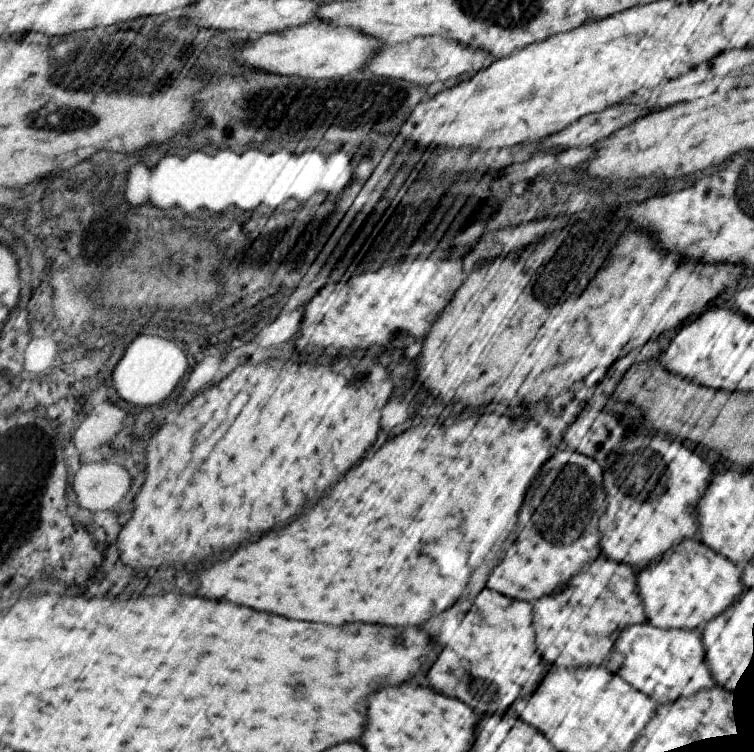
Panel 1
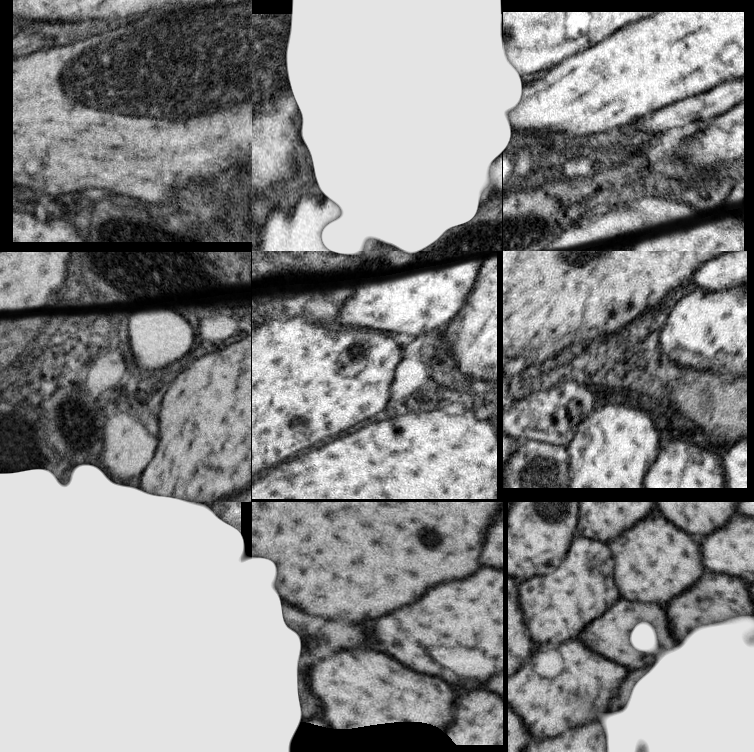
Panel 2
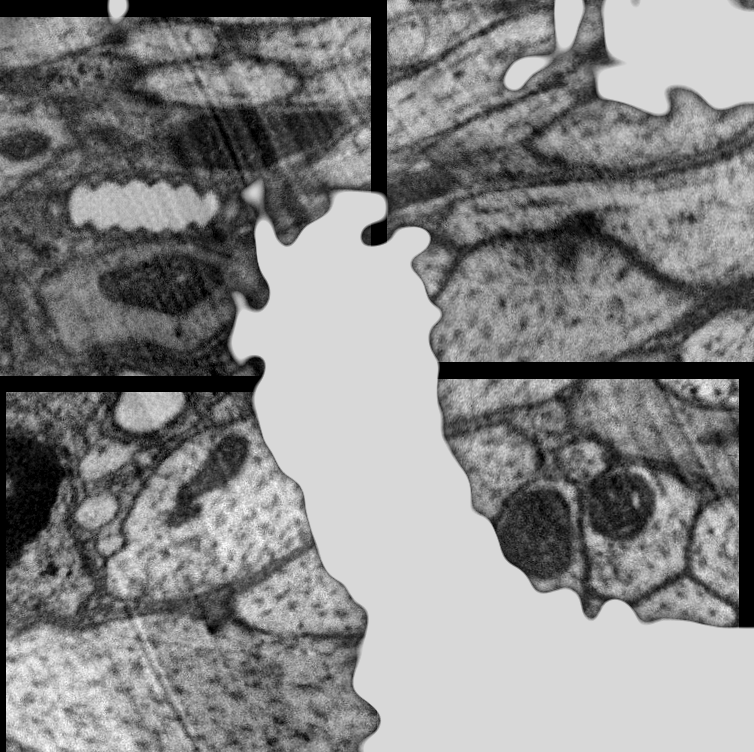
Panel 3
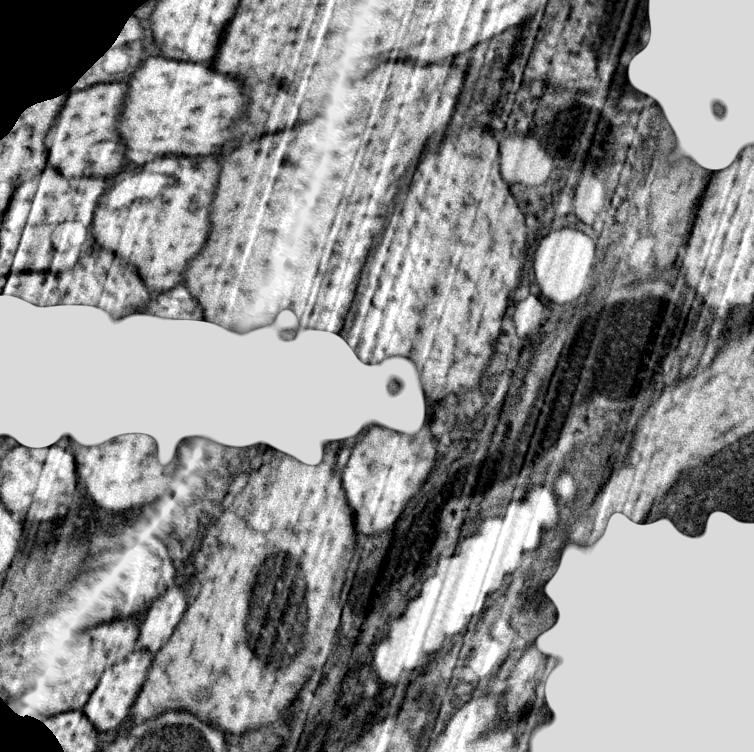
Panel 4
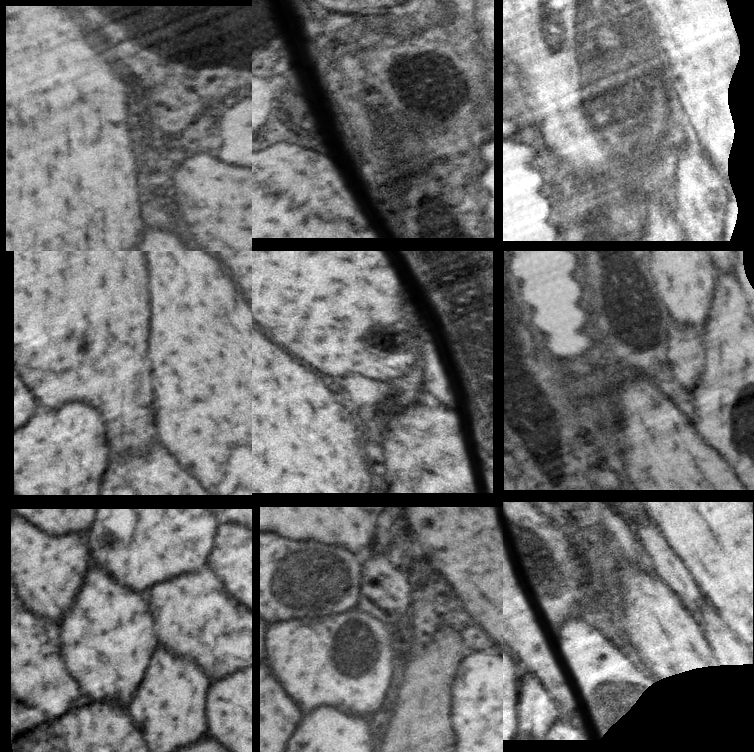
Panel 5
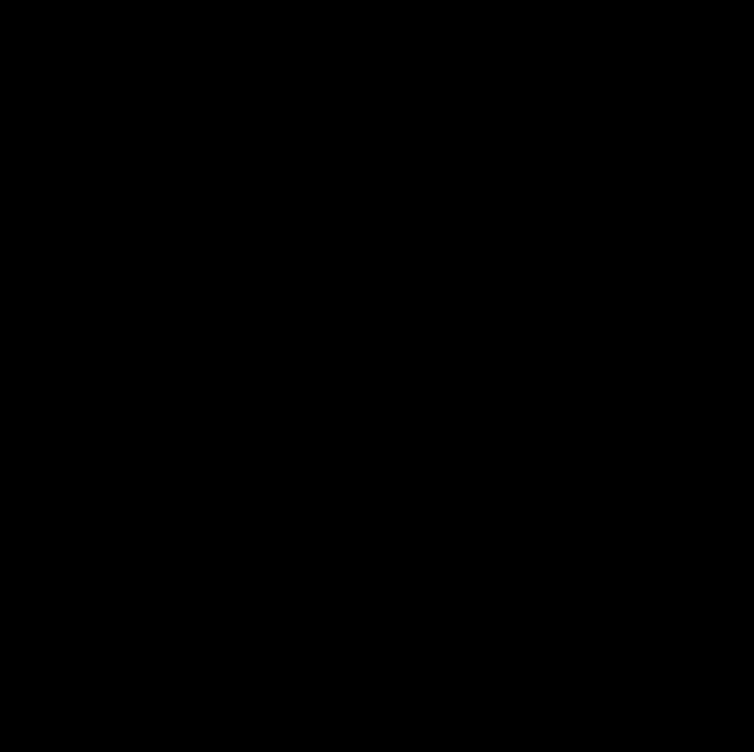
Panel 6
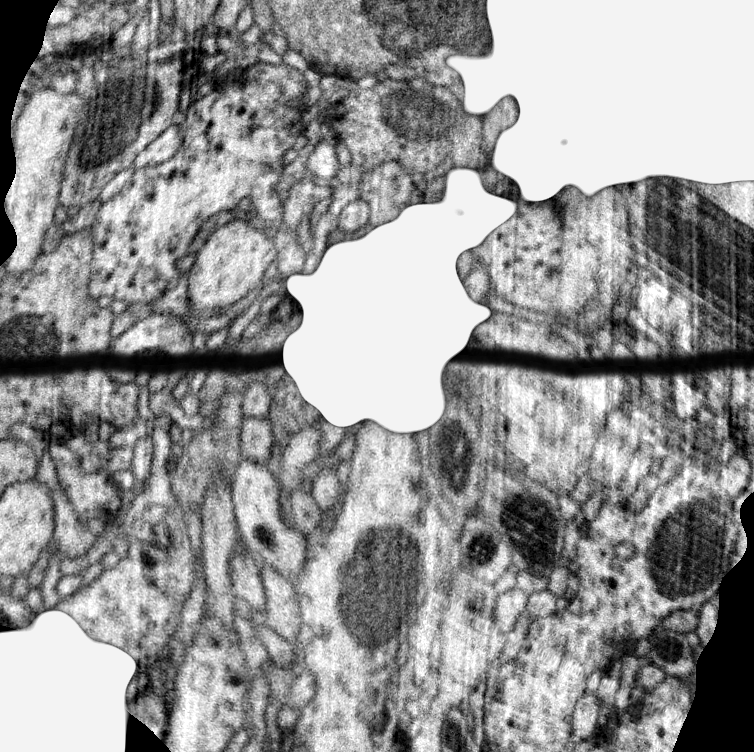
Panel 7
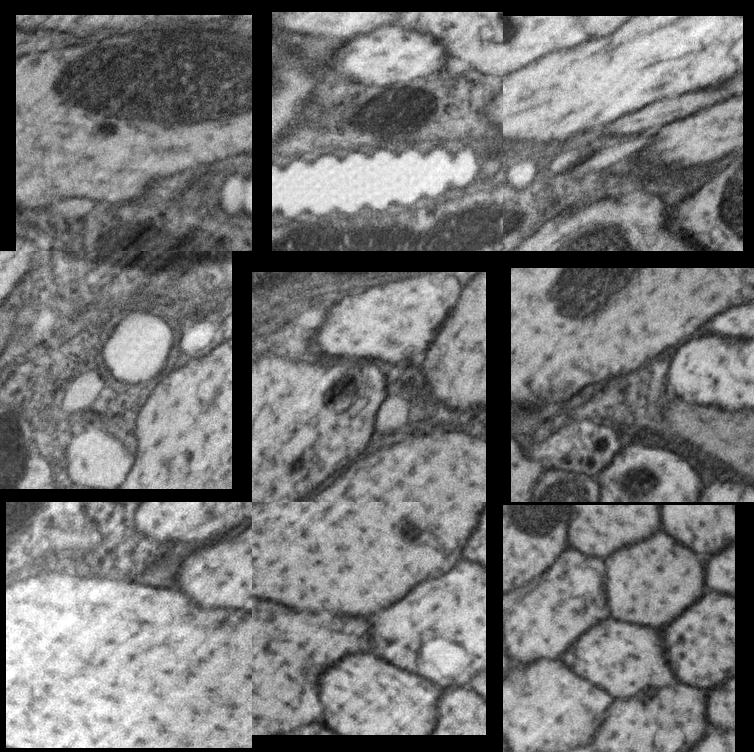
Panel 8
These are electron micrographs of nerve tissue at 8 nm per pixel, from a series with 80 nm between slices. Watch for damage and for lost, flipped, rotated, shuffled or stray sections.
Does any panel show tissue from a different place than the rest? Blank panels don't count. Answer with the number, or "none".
7

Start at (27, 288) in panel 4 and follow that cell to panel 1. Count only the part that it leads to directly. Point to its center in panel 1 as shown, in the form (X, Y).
(664, 665)

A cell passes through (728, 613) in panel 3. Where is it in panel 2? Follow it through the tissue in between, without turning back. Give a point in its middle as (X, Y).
(660, 559)

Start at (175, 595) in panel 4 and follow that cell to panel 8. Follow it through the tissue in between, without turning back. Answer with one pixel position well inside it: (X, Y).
(752, 321)

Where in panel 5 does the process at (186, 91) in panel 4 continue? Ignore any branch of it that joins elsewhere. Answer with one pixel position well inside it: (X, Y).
(54, 463)

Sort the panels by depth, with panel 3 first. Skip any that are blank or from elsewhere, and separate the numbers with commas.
3, 1, 5, 8, 2, 4

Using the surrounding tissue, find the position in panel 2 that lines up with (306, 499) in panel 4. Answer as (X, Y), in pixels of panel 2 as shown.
(517, 292)

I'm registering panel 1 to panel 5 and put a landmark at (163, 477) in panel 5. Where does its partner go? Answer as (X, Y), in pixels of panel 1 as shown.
(442, 631)

